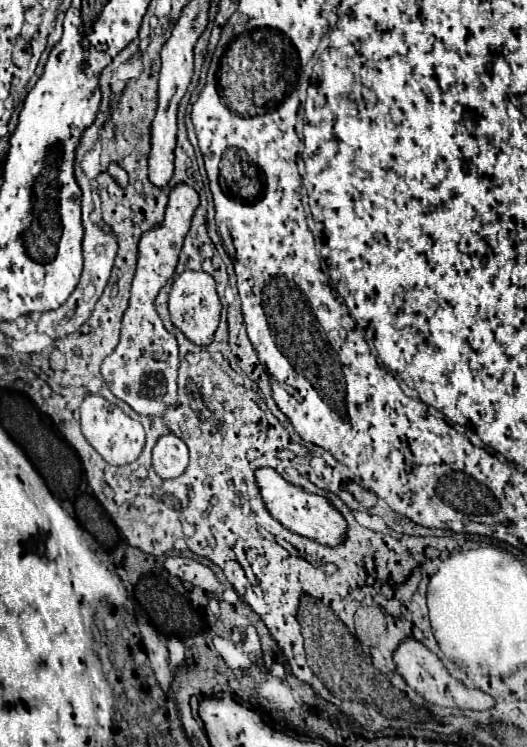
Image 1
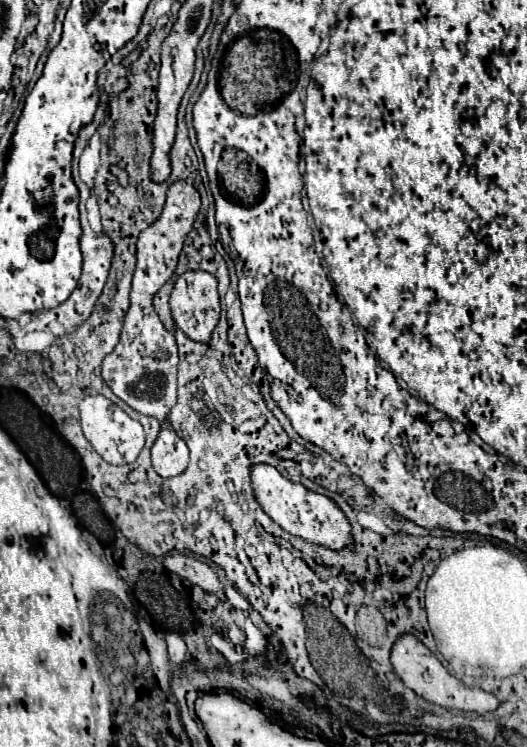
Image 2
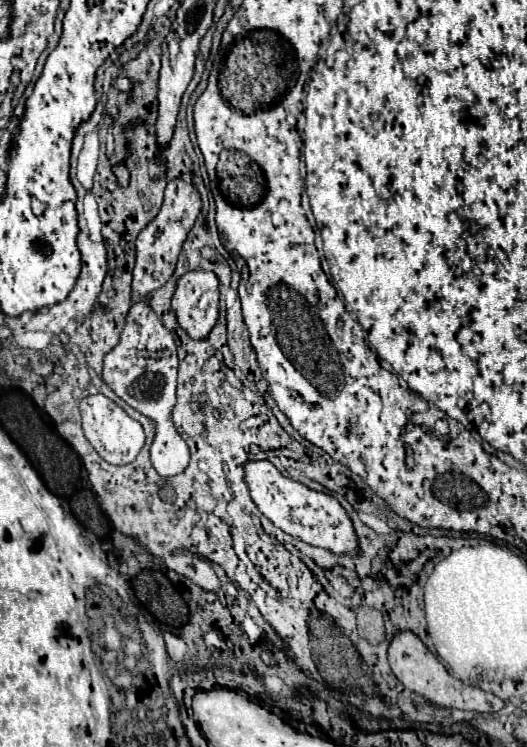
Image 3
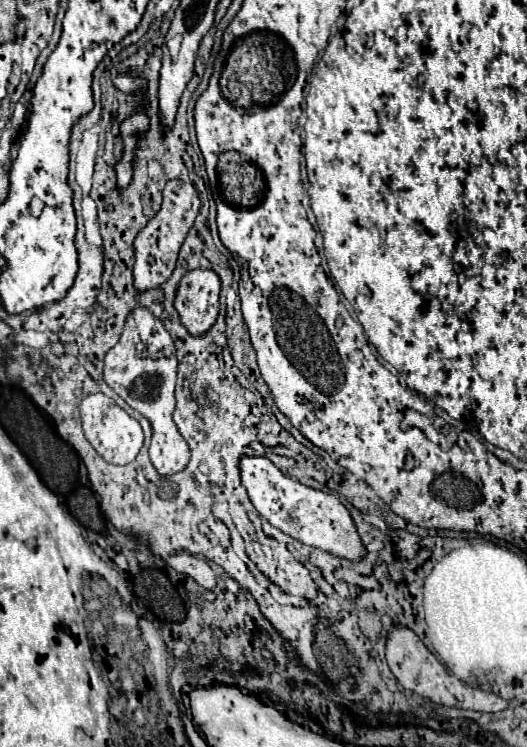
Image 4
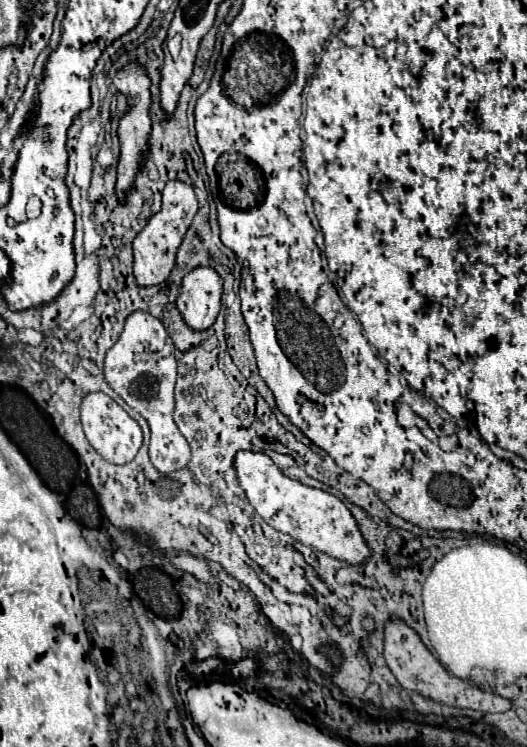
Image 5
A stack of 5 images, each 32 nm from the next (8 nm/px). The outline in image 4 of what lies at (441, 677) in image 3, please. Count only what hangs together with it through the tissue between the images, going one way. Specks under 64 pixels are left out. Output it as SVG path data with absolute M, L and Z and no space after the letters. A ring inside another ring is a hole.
M394 626L390 630L386 642L386 660L392 674L398 678L398 682L404 688L420 694L422 698L432 700L434 704L462 708L462 710L476 710L476 712L500 712L508 706L508 702L502 700L500 696L494 696L492 692L484 692L478 686L470 686L458 680L456 676L448 674L448 670L436 660L436 656L422 644L422 640L410 628Z

